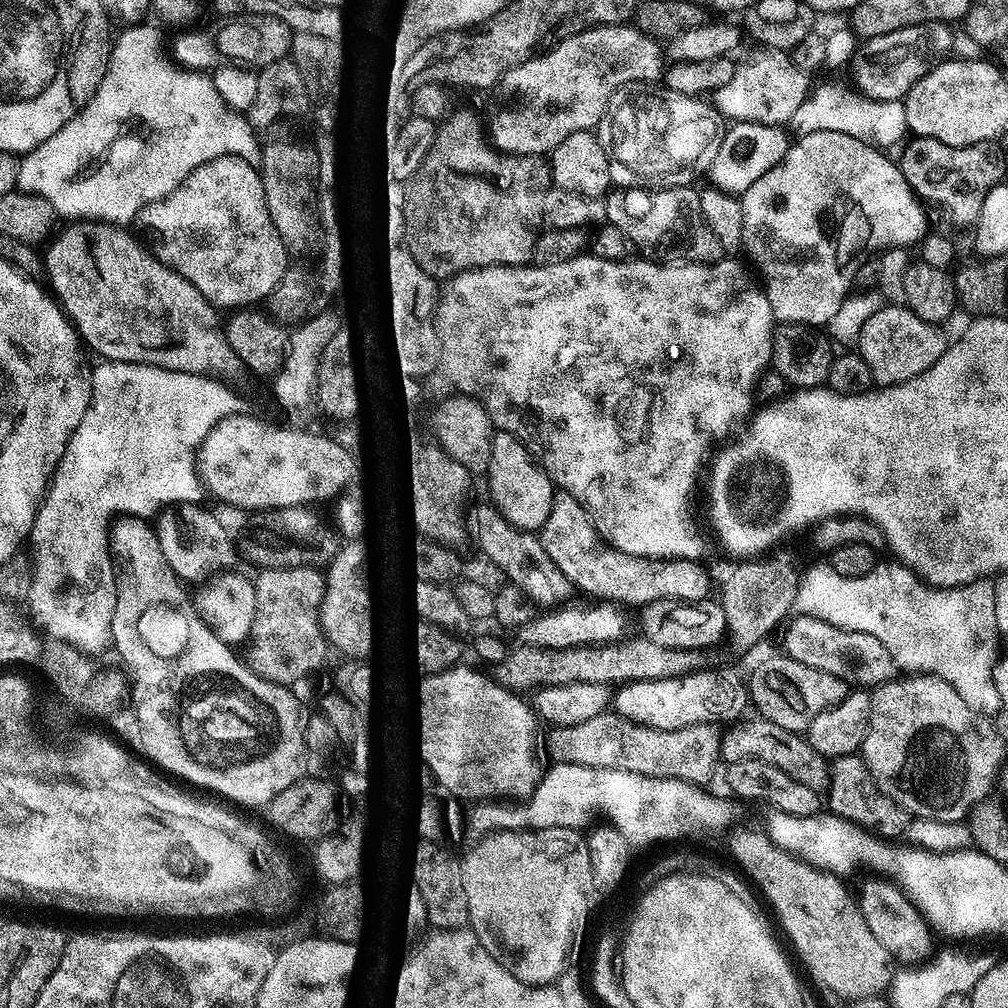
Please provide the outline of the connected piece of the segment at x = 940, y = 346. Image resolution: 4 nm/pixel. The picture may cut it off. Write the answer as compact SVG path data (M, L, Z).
M883 306L866 319L866 324L862 326L858 339L858 355L866 362L866 366L870 366L870 374L877 385L901 384L910 378L918 378L918 374L930 370L930 366L934 366L934 362L942 358L946 339L944 340L940 331L937 325L922 322L922 318L918 318L918 314L911 312L907 306Z

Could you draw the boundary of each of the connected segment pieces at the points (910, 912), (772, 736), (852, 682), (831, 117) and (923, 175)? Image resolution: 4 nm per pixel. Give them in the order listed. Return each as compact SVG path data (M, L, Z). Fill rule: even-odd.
M868 878L866 879L858 891L857 904L860 907L860 912L866 920L866 924L874 933L874 938L882 946L886 947L887 952L893 956L893 959L900 964L906 966L915 966L929 959L935 951L933 929L925 919L923 912L916 906L912 898L904 891L904 893L892 882L884 878Z
M747 720L729 727L729 732L725 731L720 737L720 755L728 764L739 760L766 762L770 766L778 766L778 770L786 770L790 778L802 782L802 786L812 792L827 793L830 786L829 761L822 754L818 754L818 750L814 750L814 746L801 733L799 736L772 720Z
M797 615L795 619L784 632L783 651L790 658L806 662L806 666L814 666L814 670L826 670L826 674L834 674L834 678L842 678L850 686L860 685L868 690L897 679L898 660L893 649L874 638L874 634L839 628L813 616Z
M840 80L822 82L817 87L815 85L794 113L791 129L794 128L799 135L821 130L848 134L850 138L881 150L888 150L888 147L897 143L898 146L908 134L903 101L870 99L853 85L850 86Z
M921 136L909 139L903 145L904 153L898 160L900 173L906 178L909 187L917 197L920 196L928 204L941 208L956 224L975 225L978 214L982 210L982 202L994 184L1005 179L1004 160L1000 152L991 143L971 144L970 146L946 146L946 142L938 142L936 138L922 138Z

